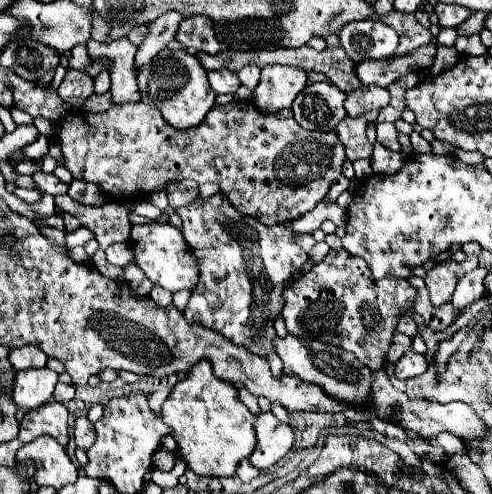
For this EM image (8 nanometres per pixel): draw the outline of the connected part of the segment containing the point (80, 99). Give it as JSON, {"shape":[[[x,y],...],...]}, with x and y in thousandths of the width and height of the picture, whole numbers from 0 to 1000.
{"shape":[[[122,109],[122,132],[134,140],[132,160],[120,176],[120,196],[148,221],[165,221],[173,204],[189,192],[189,160],[157,140],[144,140],[138,119]]]}

